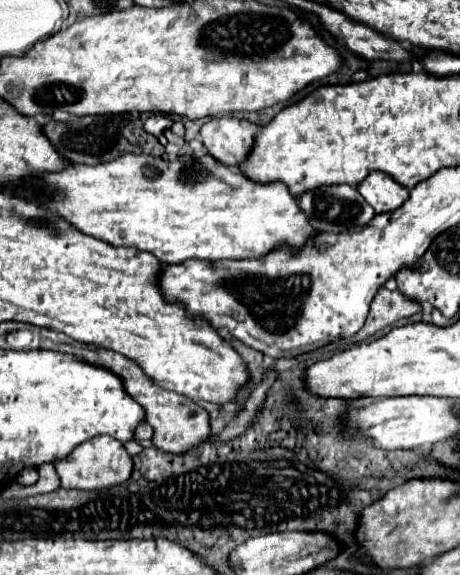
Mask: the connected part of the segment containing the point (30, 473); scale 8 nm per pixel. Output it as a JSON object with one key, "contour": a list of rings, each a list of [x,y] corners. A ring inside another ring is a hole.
{"contour":[[[27,467],[25,471],[21,471],[17,475],[17,483],[21,483],[21,485],[35,485],[37,479],[39,479],[39,473],[35,467]]]}

